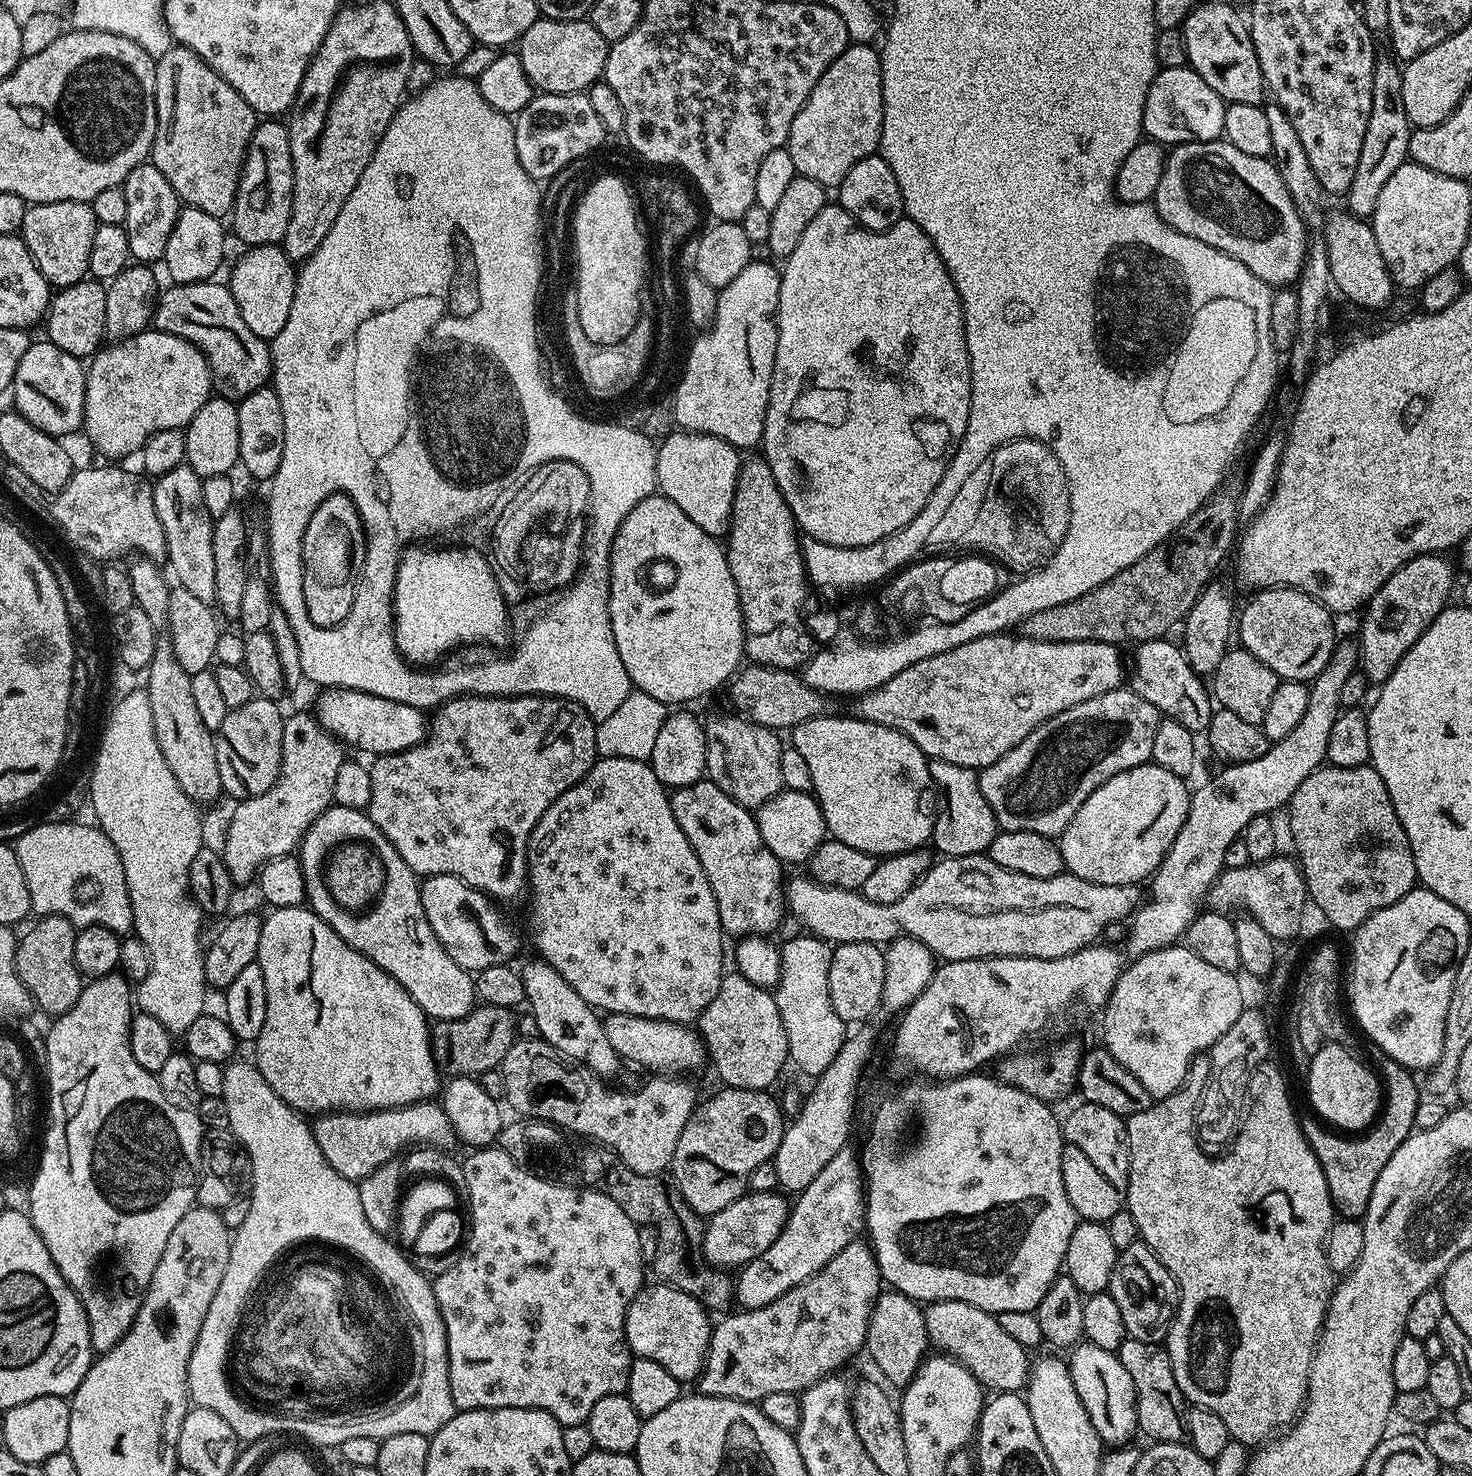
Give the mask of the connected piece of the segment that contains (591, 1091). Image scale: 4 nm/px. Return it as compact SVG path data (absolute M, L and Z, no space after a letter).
M539 1038L517 1039L506 1050L502 1071L504 1100L516 1114L555 1125L565 1133L589 1136L615 1152L623 1167L647 1176L659 1176L671 1165L678 1138L698 1104L691 1082L671 1080L668 1074L653 1075L636 1093L619 1092L589 1068L573 1066Z

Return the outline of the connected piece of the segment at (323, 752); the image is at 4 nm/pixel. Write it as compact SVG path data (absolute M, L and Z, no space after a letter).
M311 711L296 712L289 715L284 722L282 730L282 762L278 770L278 778L266 794L258 794L249 800L239 801L231 809L232 817L229 820L229 832L222 855L224 865L232 876L233 885L240 886L248 879L255 877L260 871L260 866L268 860L279 856L286 856L297 851L300 839L306 830L319 816L334 804L334 781L338 775L338 766L342 766L346 759L346 748L321 726L319 720Z

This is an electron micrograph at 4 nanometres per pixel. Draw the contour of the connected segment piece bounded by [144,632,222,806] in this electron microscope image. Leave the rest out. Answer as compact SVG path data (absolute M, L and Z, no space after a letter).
M166 632L156 637L154 657L146 669L146 675L148 678L144 689L150 698L155 738L162 750L162 758L166 758L166 766L170 766L174 778L178 778L178 786L182 786L184 793L197 805L215 805L219 801L216 799L222 796L215 737L199 716L191 693L191 673L178 665L172 639Z

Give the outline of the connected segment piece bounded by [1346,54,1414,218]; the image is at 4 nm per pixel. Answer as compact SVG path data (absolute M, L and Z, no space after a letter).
M1377 55L1372 66L1374 82L1370 118L1366 122L1366 134L1362 138L1362 154L1358 154L1358 170L1354 170L1354 182L1350 182L1346 193L1347 211L1356 218L1371 217L1374 206L1378 206L1378 194L1382 194L1382 186L1386 186L1390 174L1394 174L1394 170L1398 170L1398 166L1408 160L1408 147L1414 131L1402 106L1401 65L1391 55L1388 56Z

